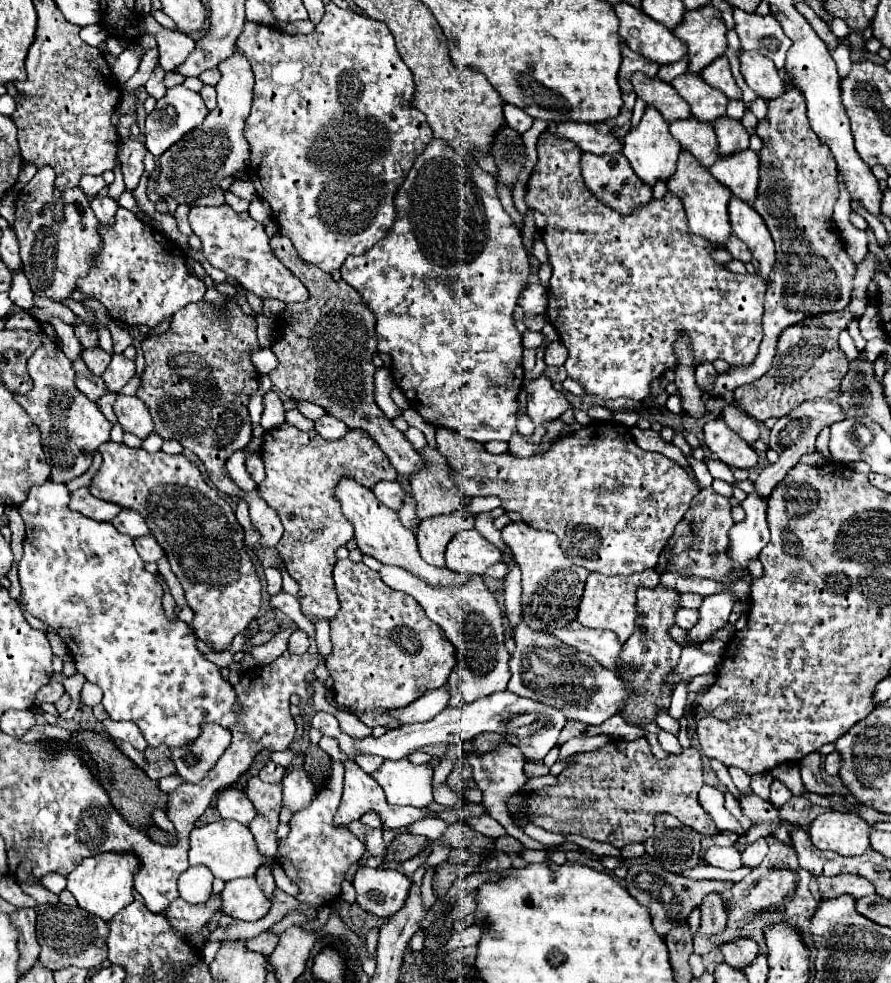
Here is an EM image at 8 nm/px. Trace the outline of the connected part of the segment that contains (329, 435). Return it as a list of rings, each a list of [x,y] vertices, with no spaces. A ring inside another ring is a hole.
[[[324,415],[324,417],[316,419],[314,429],[316,429],[324,439],[328,439],[328,441],[342,439],[342,437],[350,431],[350,429],[346,427],[346,423],[338,421],[338,419],[336,419],[336,417],[332,417],[332,415]]]

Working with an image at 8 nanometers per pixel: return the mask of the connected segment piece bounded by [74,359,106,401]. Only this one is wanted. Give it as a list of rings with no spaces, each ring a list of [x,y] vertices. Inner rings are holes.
[[[82,359],[74,361],[74,371],[76,371],[76,383],[78,383],[78,389],[90,397],[92,401],[98,401],[102,395],[106,395],[106,383],[102,377],[90,373],[90,369],[84,365]]]

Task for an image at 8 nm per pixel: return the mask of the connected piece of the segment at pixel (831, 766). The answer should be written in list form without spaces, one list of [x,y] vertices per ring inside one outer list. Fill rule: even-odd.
[[[834,751],[830,755],[826,755],[826,761],[824,761],[824,771],[828,775],[838,775],[838,769],[840,769],[840,755]]]

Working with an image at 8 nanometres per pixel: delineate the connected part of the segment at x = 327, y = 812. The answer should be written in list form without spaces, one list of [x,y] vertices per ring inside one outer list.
[[[332,761],[328,781],[314,795],[312,803],[306,809],[294,813],[288,837],[278,839],[280,849],[276,859],[284,869],[284,873],[288,875],[288,879],[298,885],[296,899],[312,907],[322,907],[324,903],[330,903],[340,895],[340,885],[350,865],[356,863],[366,851],[366,845],[348,829],[348,825],[334,823],[334,815],[340,807],[344,791],[342,781],[344,781],[344,763]]]

